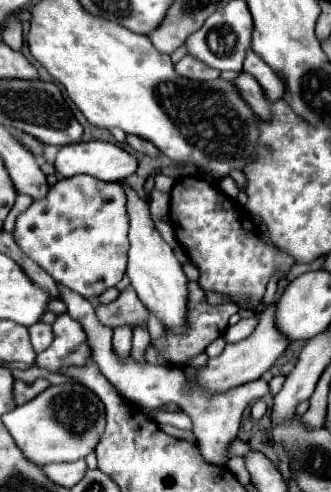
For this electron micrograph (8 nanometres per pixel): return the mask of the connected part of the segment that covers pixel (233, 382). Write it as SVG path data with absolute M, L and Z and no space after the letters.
M269 305L261 315L259 325L247 339L233 345L225 345L225 351L219 357L209 359L207 367L197 369L197 377L189 377L189 381L205 387L209 395L223 393L231 387L239 387L243 383L259 379L265 371L269 371L275 365L277 357L287 349L287 345L289 345L289 339L275 327L275 305Z

